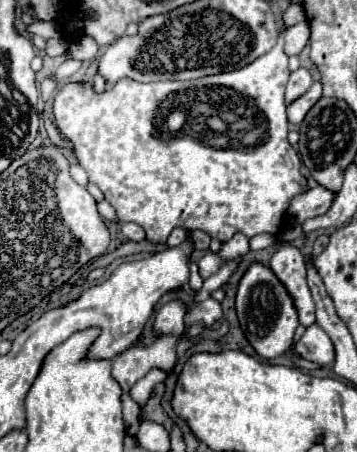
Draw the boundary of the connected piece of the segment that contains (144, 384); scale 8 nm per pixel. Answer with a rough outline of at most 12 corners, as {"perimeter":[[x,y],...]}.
{"perimeter":[[152,369],[132,388],[132,398],[146,404],[156,382],[162,382],[167,374]]}

